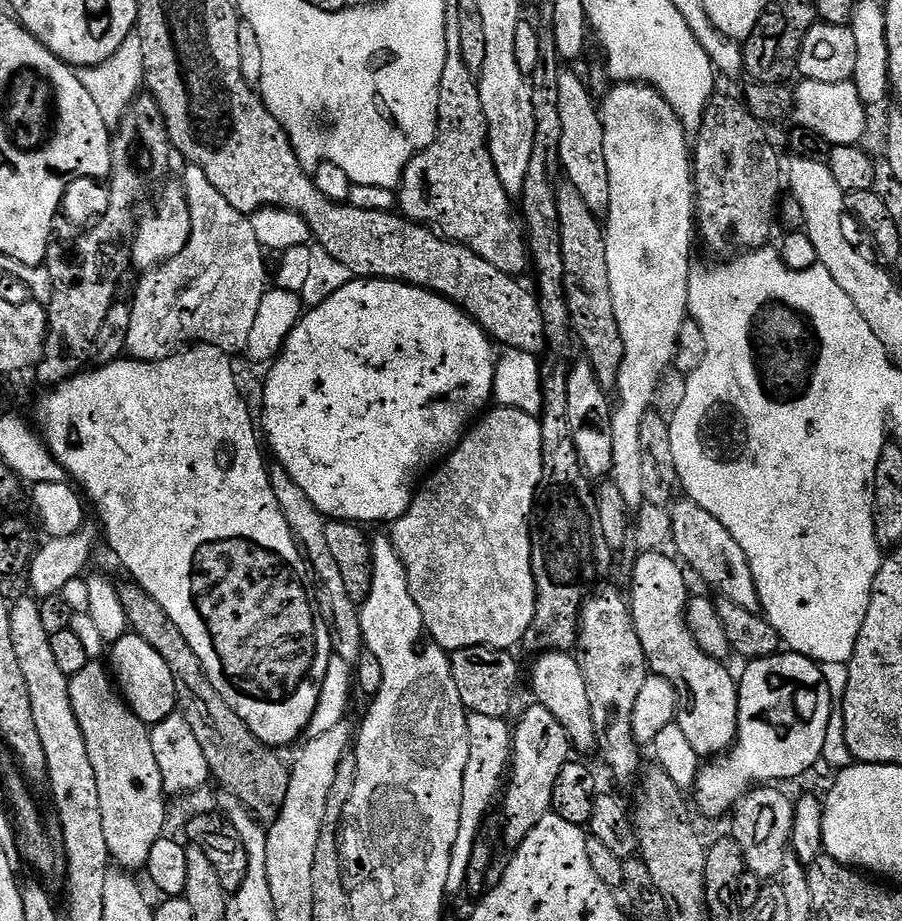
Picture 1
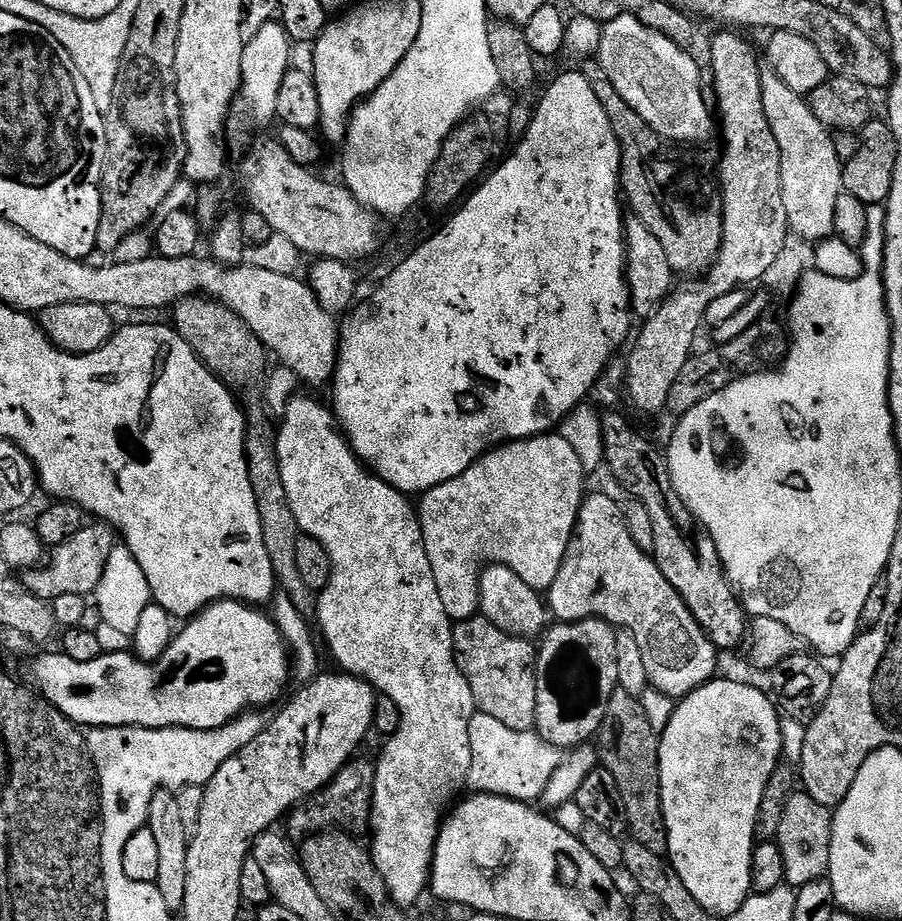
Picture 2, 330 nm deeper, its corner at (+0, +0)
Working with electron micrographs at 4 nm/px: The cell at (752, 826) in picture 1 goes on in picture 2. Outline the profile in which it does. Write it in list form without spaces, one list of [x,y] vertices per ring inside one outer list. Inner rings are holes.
[[[793,792],[790,802],[786,802],[786,811],[782,813],[782,826],[774,843],[782,850],[782,859],[786,862],[785,881],[793,889],[799,890],[815,880],[823,880],[830,866],[830,842],[832,841],[833,809],[814,802],[807,792]]]

